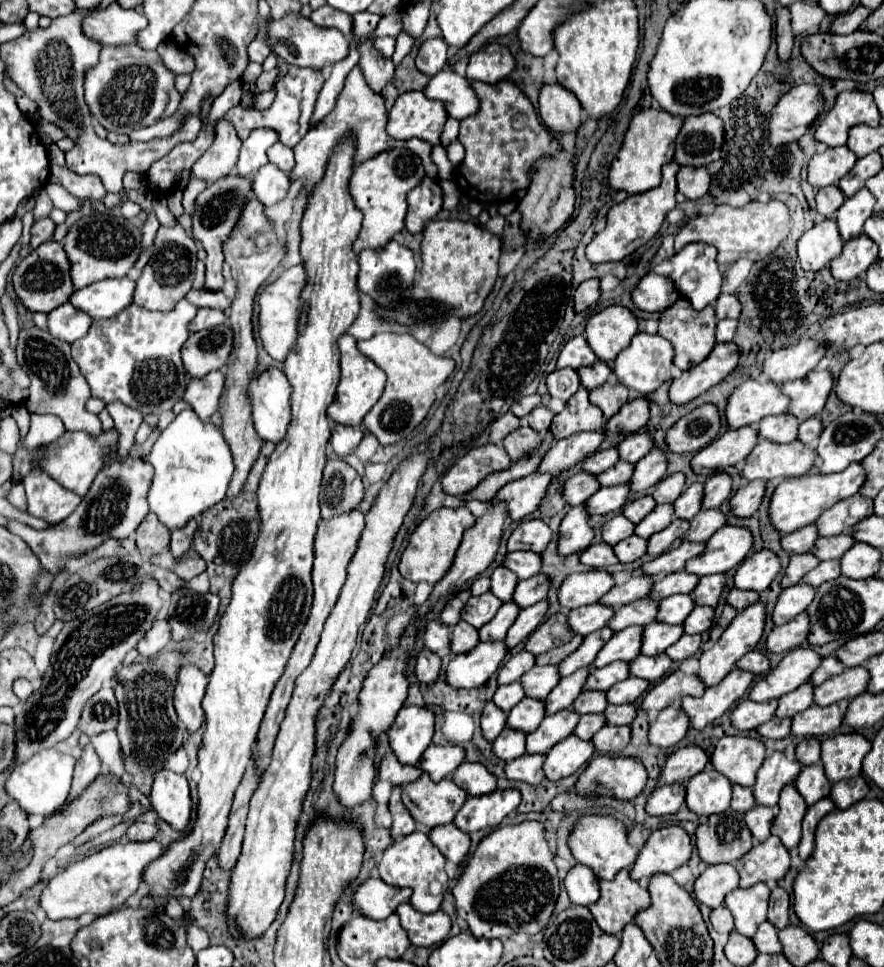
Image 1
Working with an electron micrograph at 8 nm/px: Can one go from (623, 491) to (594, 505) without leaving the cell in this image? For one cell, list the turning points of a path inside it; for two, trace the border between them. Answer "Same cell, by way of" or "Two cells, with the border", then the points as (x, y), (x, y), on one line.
Same cell, by way of (609, 492)

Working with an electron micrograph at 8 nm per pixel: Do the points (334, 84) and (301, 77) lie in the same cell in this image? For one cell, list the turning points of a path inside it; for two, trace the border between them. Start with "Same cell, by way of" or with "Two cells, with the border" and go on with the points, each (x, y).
Two cells, with the border (312, 126), (310, 125), (310, 123), (316, 108), (316, 101), (319, 97), (319, 94), (321, 93), (321, 90), (323, 89), (325, 80)

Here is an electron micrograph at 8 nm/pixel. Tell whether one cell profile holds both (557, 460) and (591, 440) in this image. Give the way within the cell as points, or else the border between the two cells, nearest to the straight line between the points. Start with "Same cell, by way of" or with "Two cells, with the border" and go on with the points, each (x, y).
Same cell, by way of (562, 461)

